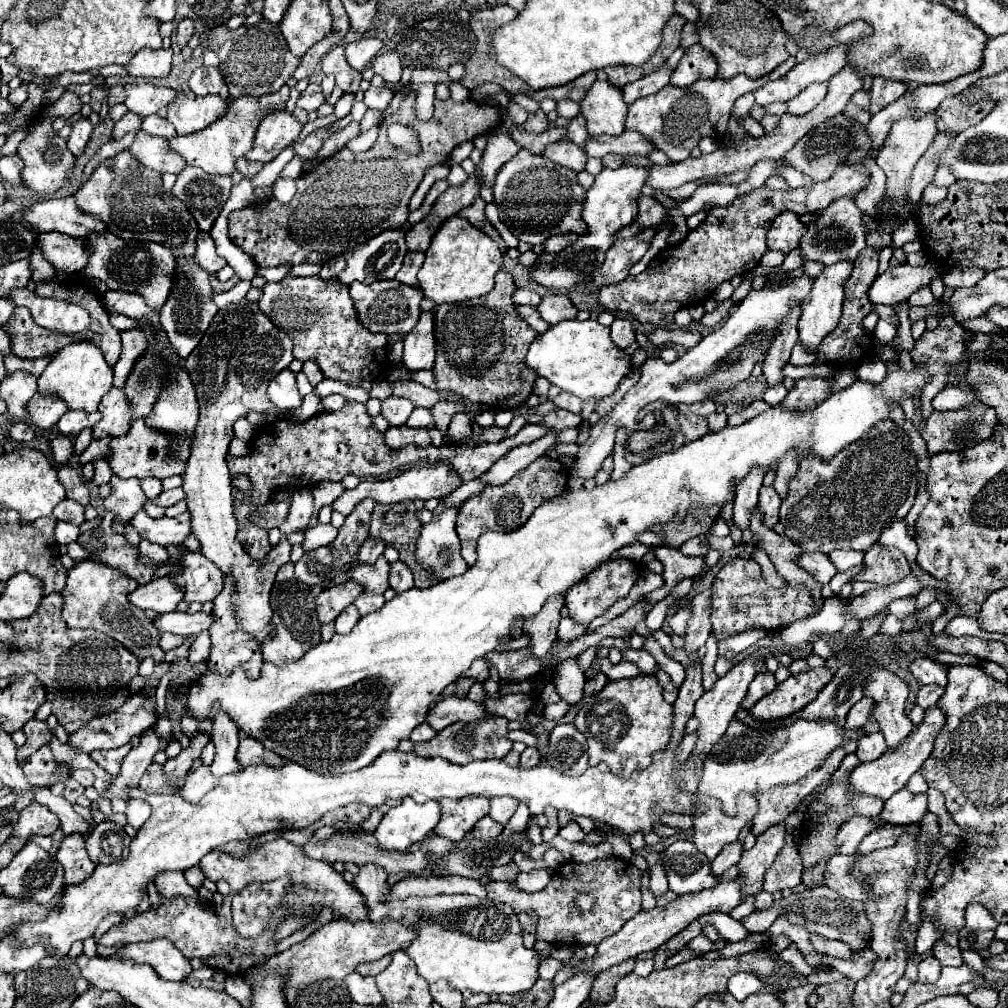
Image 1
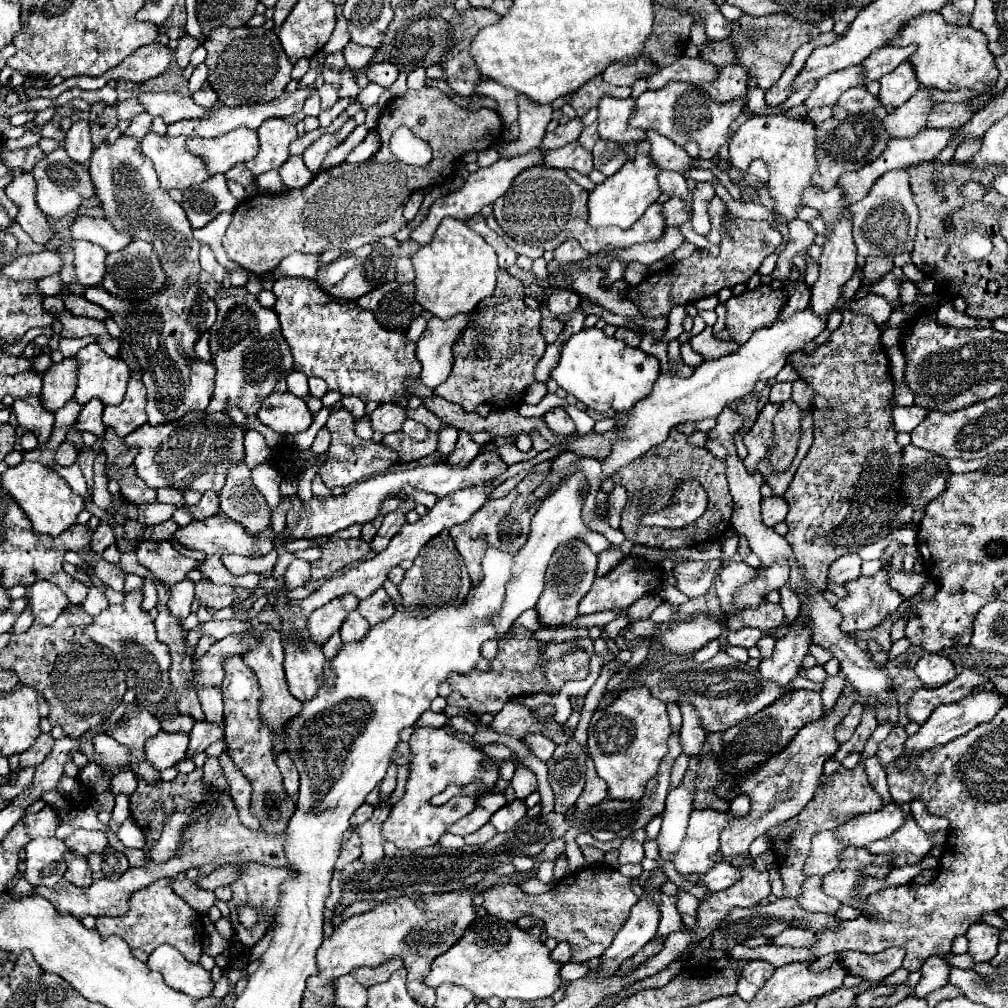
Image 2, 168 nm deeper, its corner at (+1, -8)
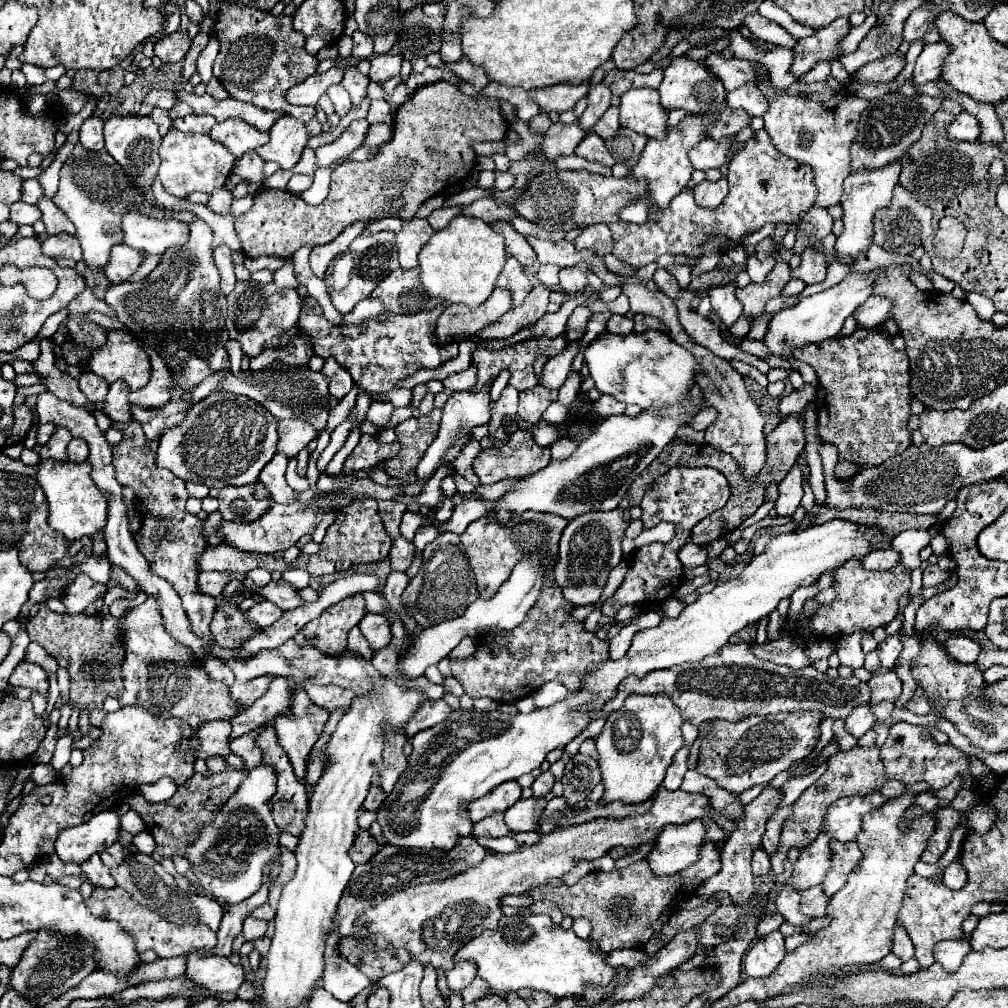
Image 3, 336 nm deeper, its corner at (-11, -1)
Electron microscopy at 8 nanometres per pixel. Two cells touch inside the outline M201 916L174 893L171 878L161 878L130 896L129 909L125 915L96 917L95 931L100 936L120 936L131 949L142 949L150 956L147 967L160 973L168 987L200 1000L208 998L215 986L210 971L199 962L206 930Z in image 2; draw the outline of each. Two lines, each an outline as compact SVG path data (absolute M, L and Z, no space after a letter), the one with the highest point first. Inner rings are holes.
M161 878L130 896L129 909L125 915L96 917L95 931L98 931L100 936L120 936L126 940L131 949L142 949L148 955L152 954L159 945L167 944L180 951L188 961L199 962L206 930L201 916L174 893L171 878Z
M159 945L149 956L147 967L160 973L171 989L197 1000L208 998L212 993L215 983L210 971L200 962L188 961L175 947Z

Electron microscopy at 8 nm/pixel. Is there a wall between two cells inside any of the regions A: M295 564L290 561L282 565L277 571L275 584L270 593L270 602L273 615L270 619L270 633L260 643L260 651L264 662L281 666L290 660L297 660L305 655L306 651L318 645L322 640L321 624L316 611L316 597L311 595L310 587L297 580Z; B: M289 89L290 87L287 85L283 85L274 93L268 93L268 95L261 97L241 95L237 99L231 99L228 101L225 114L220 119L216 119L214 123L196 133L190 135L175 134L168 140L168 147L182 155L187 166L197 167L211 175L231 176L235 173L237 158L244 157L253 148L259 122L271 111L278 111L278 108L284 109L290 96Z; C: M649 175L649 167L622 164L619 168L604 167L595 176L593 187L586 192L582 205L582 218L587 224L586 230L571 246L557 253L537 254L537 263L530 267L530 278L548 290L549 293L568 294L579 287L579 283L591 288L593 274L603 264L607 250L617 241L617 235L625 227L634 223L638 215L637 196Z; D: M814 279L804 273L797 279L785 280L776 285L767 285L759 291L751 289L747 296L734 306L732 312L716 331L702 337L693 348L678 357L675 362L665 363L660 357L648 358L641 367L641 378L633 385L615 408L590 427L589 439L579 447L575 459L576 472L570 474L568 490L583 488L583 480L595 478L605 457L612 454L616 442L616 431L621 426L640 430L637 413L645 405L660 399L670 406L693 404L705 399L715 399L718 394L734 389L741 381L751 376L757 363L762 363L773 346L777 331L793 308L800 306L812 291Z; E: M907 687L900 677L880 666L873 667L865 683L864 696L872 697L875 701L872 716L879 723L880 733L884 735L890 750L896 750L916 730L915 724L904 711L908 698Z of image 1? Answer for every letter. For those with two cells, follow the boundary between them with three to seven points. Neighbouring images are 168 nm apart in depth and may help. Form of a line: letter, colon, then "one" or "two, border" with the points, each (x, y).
A: one
B: one
C: one
D: one
E: one

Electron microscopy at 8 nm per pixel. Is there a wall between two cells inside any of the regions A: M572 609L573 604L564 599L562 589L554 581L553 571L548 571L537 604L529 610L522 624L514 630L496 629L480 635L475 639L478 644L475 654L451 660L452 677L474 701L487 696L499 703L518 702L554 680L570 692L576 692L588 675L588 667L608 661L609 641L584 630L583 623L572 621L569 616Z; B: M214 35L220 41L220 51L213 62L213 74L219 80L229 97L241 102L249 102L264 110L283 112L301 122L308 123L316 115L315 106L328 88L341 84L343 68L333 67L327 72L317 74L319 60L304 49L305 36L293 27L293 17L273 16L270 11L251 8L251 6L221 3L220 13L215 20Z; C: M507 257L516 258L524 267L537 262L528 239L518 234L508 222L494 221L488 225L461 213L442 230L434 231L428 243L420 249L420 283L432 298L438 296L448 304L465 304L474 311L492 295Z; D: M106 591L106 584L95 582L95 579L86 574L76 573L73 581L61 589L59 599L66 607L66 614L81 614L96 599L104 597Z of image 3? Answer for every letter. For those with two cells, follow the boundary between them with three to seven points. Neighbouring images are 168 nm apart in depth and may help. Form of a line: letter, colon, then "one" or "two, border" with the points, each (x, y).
A: one
B: two, border (315, 73), (292, 85), (284, 93), (284, 98), (289, 103), (314, 107)
C: two, border (488, 225), (503, 237), (507, 256)
D: one

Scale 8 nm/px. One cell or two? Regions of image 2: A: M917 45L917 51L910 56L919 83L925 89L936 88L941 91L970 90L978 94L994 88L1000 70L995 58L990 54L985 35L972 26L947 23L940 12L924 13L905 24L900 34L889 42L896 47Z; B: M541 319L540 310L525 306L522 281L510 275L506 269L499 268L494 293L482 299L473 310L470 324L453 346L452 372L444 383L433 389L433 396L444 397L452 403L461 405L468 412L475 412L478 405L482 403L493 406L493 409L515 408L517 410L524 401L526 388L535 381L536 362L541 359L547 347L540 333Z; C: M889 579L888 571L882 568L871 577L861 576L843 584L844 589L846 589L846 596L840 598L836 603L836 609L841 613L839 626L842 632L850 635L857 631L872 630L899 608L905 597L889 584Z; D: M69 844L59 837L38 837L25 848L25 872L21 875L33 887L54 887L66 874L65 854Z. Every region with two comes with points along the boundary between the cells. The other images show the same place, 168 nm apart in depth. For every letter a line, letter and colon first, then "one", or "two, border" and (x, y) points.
A: one
B: one
C: one
D: one

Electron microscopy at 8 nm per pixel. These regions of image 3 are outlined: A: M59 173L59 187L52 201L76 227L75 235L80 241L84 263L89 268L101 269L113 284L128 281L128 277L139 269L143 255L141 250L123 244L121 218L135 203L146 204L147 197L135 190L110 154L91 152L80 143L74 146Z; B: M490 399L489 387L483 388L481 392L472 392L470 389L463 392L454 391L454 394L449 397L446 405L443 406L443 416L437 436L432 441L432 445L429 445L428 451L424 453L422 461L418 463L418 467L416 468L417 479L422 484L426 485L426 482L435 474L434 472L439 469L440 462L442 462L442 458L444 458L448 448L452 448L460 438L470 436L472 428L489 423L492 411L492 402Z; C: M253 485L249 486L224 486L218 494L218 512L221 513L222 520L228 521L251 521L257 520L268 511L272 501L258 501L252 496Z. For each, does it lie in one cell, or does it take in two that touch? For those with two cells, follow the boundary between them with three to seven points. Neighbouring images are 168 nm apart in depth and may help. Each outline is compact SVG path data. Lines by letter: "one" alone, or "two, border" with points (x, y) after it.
A: two, border (122, 243), (116, 244), (110, 250), (108, 259), (101, 269)
B: one
C: one

